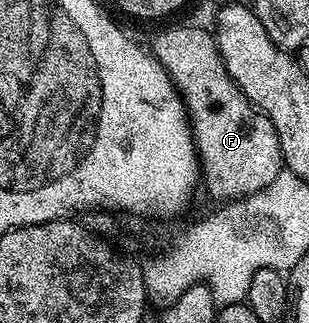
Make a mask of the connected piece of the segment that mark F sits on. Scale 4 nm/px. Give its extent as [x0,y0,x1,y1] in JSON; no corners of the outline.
[150,26,284,200]

